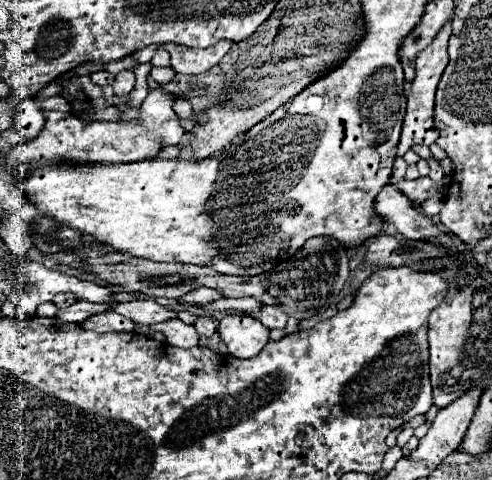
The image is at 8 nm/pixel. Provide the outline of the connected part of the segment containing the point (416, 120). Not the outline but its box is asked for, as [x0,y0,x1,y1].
[397,18,452,156]

